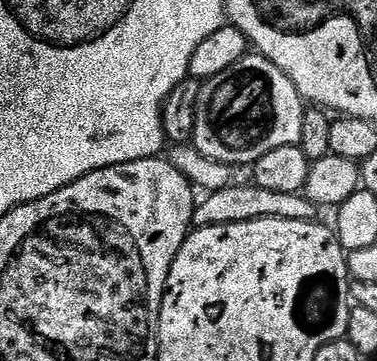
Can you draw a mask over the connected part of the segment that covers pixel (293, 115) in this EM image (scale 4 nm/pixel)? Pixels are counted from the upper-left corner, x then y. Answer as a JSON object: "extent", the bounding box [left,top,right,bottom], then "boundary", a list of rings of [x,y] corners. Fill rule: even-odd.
{"extent":[192,55,302,166],"boundary":[[[246,55],[239,59],[239,63],[235,63],[235,67],[227,67],[223,75],[215,75],[200,86],[193,115],[192,144],[203,155],[224,165],[252,166],[253,162],[263,159],[267,151],[275,151],[275,147],[302,144],[301,105],[301,92],[283,71],[279,71],[279,67],[275,67],[275,63],[260,55]]]}

